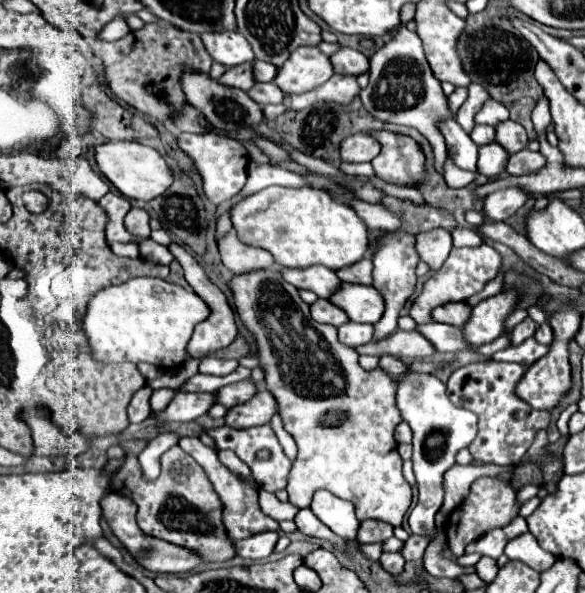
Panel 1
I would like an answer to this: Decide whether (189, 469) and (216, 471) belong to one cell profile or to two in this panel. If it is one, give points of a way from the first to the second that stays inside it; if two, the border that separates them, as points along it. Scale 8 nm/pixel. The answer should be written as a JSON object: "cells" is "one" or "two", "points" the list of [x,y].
{"cells":"two","points":[[179,444],[183,451],[186,451],[203,467],[207,477],[211,480],[223,504],[222,518],[224,526],[234,542]]}

